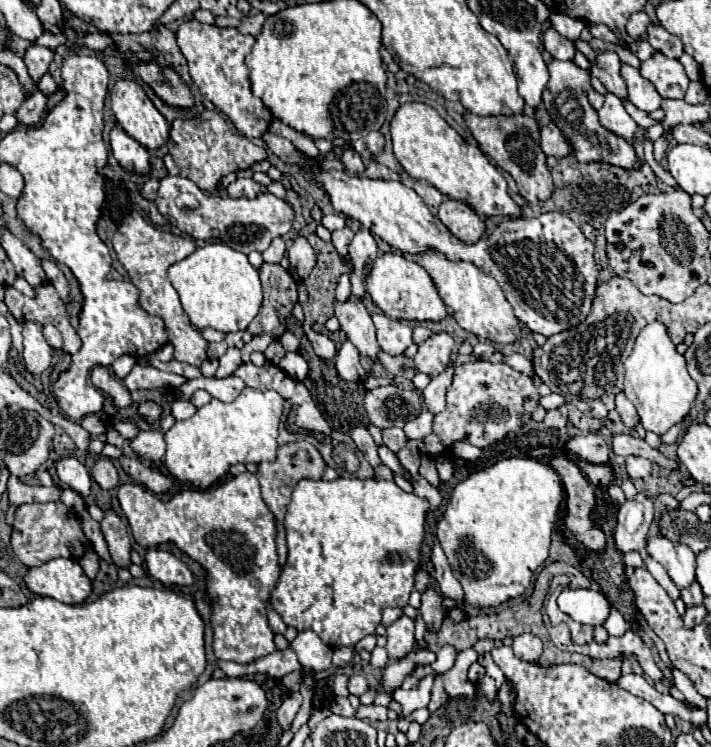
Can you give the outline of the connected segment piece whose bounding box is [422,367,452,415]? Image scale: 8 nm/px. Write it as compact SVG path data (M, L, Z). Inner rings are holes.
M446 367L444 373L432 377L430 385L422 391L422 399L424 399L424 407L430 411L430 413L440 413L444 411L444 399L446 399L446 389L448 389L448 383L452 381L452 367Z

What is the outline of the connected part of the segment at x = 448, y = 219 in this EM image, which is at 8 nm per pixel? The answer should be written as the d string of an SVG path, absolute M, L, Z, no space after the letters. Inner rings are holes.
M446 199L440 205L436 217L450 229L450 233L454 237L458 237L460 241L464 241L468 245L476 243L482 237L484 229L486 229L484 221L464 201Z

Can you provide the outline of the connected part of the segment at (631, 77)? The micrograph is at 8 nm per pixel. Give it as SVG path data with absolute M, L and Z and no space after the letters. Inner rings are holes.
M622 65L622 77L626 81L628 87L628 99L642 111L652 113L660 107L662 97L658 95L658 91L652 87L652 83L648 83L648 79L644 79L640 75L638 69L630 67L630 65Z

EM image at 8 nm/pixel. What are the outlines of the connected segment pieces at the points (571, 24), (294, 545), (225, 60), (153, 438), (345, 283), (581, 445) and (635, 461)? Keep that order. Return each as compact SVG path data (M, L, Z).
M552 13L550 23L562 37L566 37L570 41L576 41L580 37L580 31L584 29L584 23L580 19L572 19L564 13Z
M338 477L334 481L312 481L312 479L302 479L292 493L292 501L288 503L288 511L284 517L284 529L286 529L286 543L288 543L288 559L286 565L282 567L280 579L272 591L270 605L272 609L282 617L282 621L288 627L294 627L298 631L312 629L328 647L338 649L340 645L356 645L360 639L366 635L376 635L376 625L382 621L382 611L384 607L404 607L408 605L410 591L414 589L414 573L420 563L420 545L424 539L424 519L428 511L428 501L420 499L414 493L404 493L394 481L382 481L382 479L356 479L356 477Z
M190 19L178 27L178 45L188 61L190 77L200 89L200 93L210 99L218 111L230 117L240 133L248 139L260 139L268 125L272 123L272 113L264 107L264 103L252 95L248 83L248 69L244 65L244 57L252 51L254 37L242 35L238 29L226 27L218 29L216 25L204 25L196 19Z
M158 429L140 431L134 439L130 439L130 449L132 449L134 455L138 455L140 459L160 461L160 459L164 457L164 451L166 451L164 433L158 431Z
M342 275L342 277L340 277L340 283L338 283L338 287L336 287L336 299L338 299L340 303L344 303L344 301L350 299L350 277L348 277L348 275Z
M588 433L588 435L572 437L572 439L568 439L566 447L588 463L594 463L594 465L606 465L608 463L608 445L600 433Z
M630 455L630 457L626 457L626 469L628 469L628 475L630 477L648 477L650 475L650 471L652 471L652 463L648 461L648 459L644 459L644 457L634 457L634 455Z

